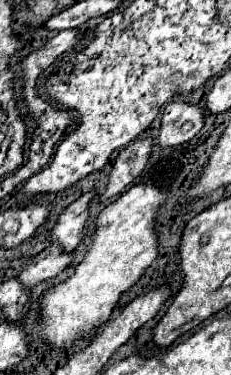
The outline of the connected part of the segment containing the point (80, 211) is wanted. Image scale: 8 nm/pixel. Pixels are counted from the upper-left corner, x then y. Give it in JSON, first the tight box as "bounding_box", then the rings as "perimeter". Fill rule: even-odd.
{"bounding_box":[52,193,96,251],"perimeter":[[[84,193],[78,197],[70,207],[62,211],[58,217],[58,223],[52,231],[52,241],[62,245],[66,251],[74,251],[76,245],[82,241],[86,229],[88,229],[88,215],[90,215],[90,201],[96,193]]]}

